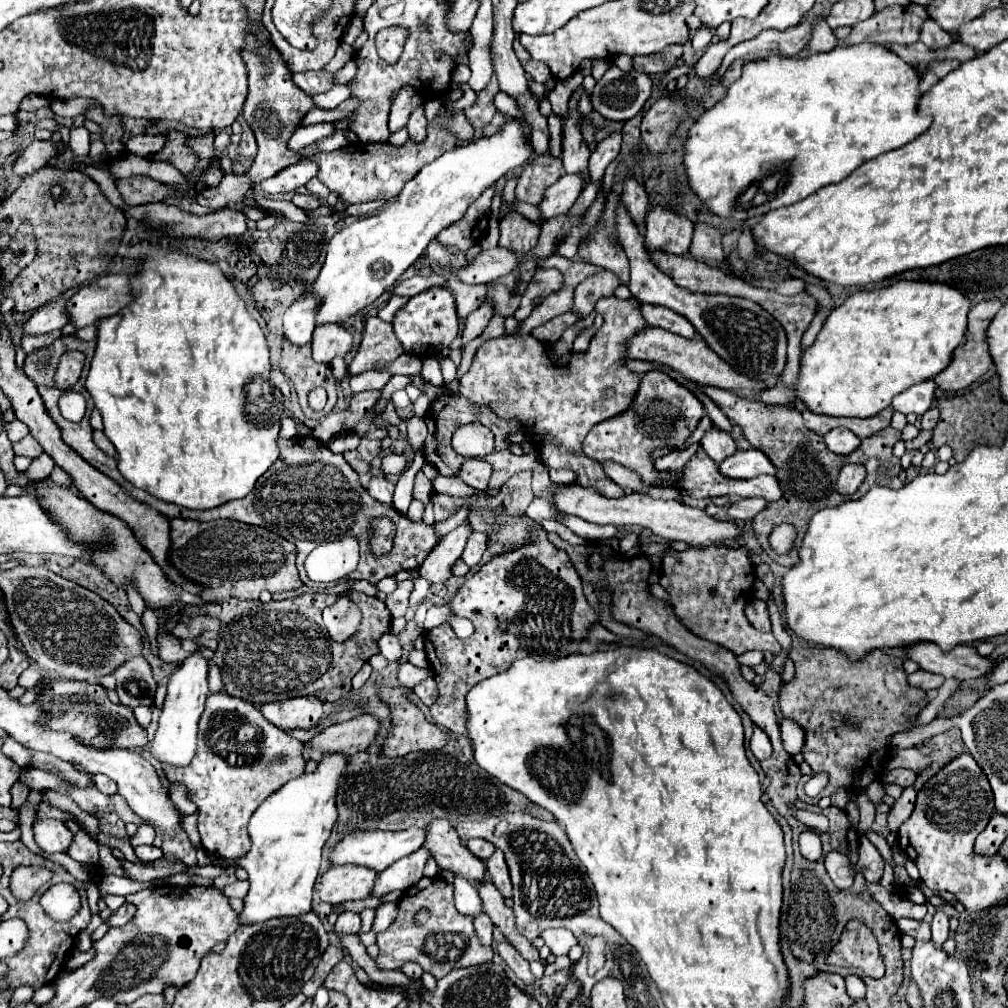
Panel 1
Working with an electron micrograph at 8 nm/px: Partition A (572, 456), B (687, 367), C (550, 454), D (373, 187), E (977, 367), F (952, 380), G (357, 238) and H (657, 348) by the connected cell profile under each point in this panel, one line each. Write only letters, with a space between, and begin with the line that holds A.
A C
B H
D
E F
G

